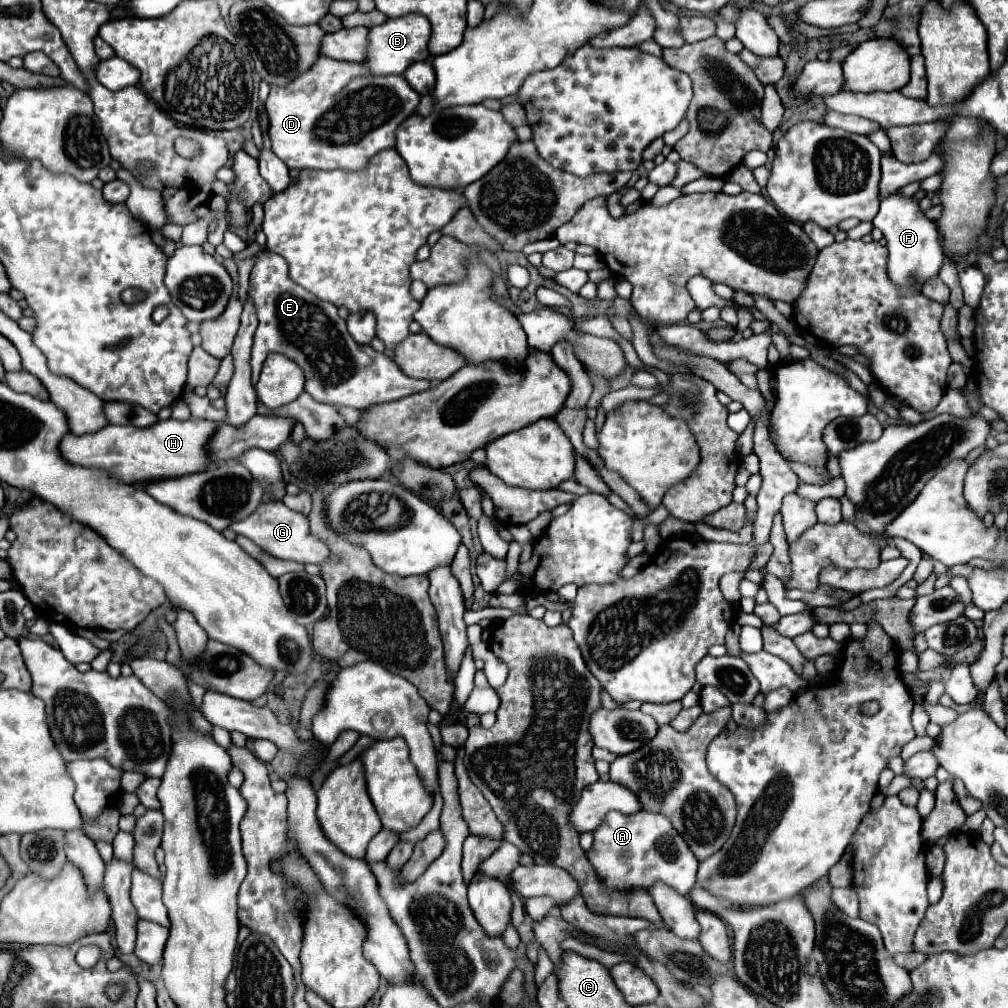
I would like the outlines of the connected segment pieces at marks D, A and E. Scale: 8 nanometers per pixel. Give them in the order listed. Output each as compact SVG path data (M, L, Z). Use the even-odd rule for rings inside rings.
M319 57L317 63L305 73L293 79L285 87L271 87L265 101L269 115L269 139L273 153L289 169L345 169L359 171L367 167L369 159L383 149L395 147L397 127L415 113L421 95L409 87L403 75L373 75L365 63L341 63L337 59ZM343 77L351 77L343 85Z
M617 811L607 813L605 823L595 829L595 843L591 851L587 851L591 865L597 875L619 891L625 889L649 889L655 881L663 881L669 887L677 889L681 895L689 895L697 881L697 859L689 845L675 827L671 827L669 819L661 813L639 811L635 815L623 815Z
M263 251L263 265L255 265L255 273L251 273L253 281L253 303L257 307L257 317L259 317L259 327L255 331L255 343L251 349L251 369L253 369L253 383L259 379L261 365L269 353L283 353L289 359L293 359L301 369L305 371L305 391L317 399L319 403L331 403L331 405L347 405L353 409L367 409L369 405L375 403L387 403L387 401L397 401L413 393L427 391L429 387L435 387L433 381L423 381L423 379L413 379L401 373L401 369L393 363L391 357L385 353L375 351L371 345L357 345L349 331L345 329L345 319L337 315L337 307L333 303L321 301L313 297L309 291L305 291L301 285L297 285L289 277L287 261L279 255L273 255L271 251Z

